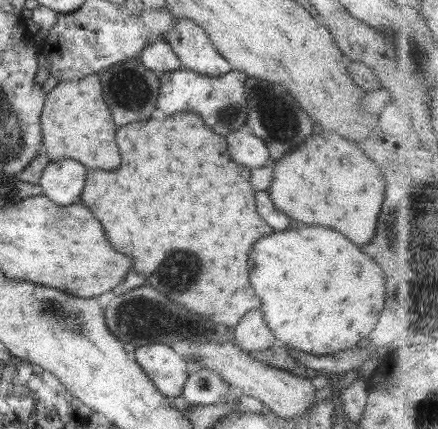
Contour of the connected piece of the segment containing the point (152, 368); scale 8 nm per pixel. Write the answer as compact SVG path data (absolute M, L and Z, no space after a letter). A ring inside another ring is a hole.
M158 341L137 347L134 358L162 395L169 399L182 395L191 372L185 356L176 353L168 343Z

